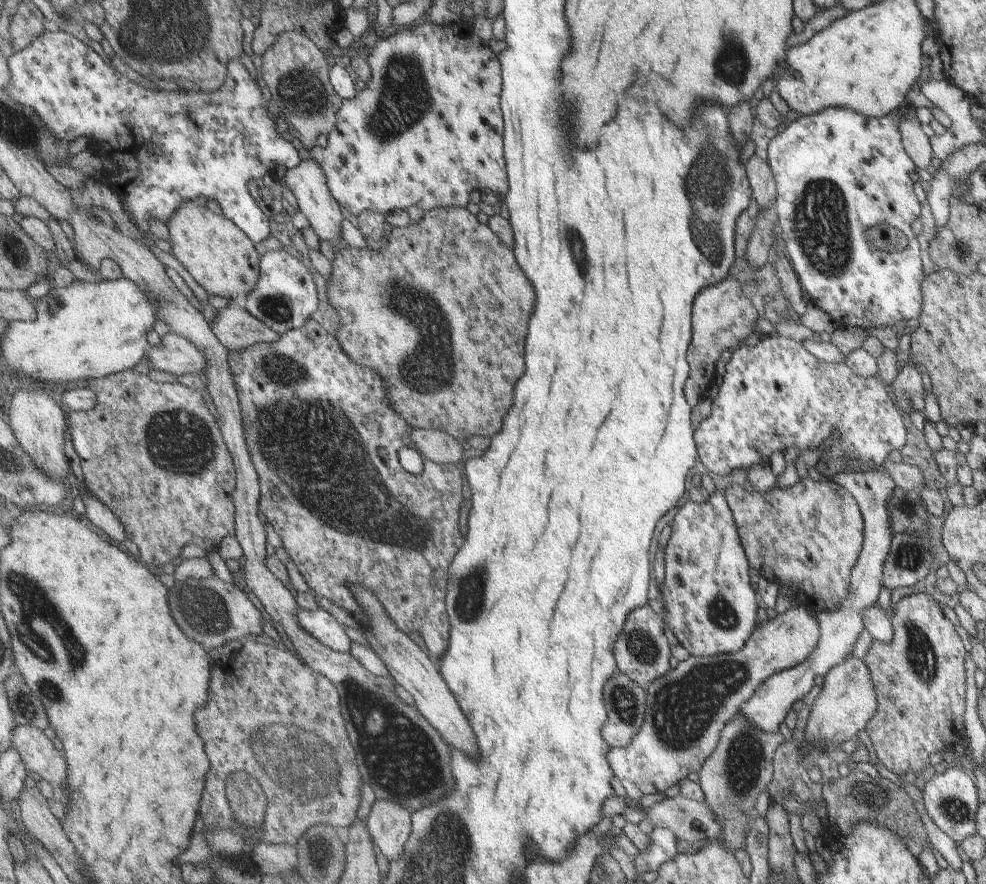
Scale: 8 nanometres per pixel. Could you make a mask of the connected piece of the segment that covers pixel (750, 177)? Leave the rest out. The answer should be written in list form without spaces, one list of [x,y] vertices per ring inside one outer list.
[[[753,154],[744,166],[751,196],[757,202],[757,209],[761,210],[769,204],[774,204],[776,188],[768,163]]]

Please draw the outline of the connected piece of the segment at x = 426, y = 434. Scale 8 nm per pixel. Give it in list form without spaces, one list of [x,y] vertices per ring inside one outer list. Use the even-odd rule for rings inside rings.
[[[409,428],[415,450],[425,459],[440,465],[455,465],[461,460],[461,446],[447,433],[435,429]]]

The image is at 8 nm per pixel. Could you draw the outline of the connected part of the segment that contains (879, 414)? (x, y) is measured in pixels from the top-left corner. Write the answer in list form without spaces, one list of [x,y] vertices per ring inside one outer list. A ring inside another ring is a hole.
[[[779,334],[761,335],[753,346],[743,344],[731,351],[722,379],[717,396],[710,402],[709,416],[697,424],[694,433],[699,463],[711,474],[725,476],[733,470],[747,471],[755,464],[768,465],[773,452],[782,453],[789,446],[803,452],[807,448],[817,448],[823,441],[828,441],[827,456],[845,456],[849,470],[865,468],[873,471],[883,464],[889,452],[900,451],[907,440],[905,434],[908,432],[903,428],[898,406],[887,396],[877,374],[862,378],[844,362],[836,364],[817,360],[800,342]]]

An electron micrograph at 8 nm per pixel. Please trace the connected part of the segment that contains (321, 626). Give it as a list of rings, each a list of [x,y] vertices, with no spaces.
[[[297,592],[300,617],[298,622],[310,635],[325,643],[334,651],[348,653],[351,640],[342,624],[339,624],[327,610],[319,607],[315,596],[310,592]]]

